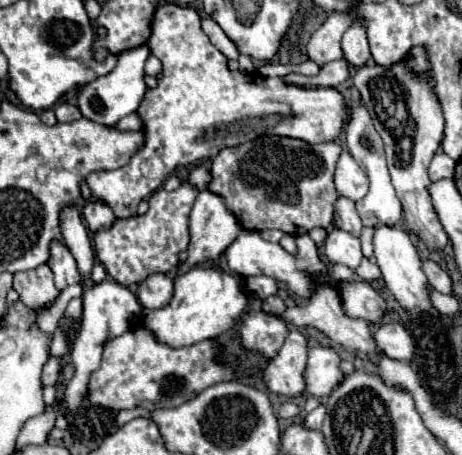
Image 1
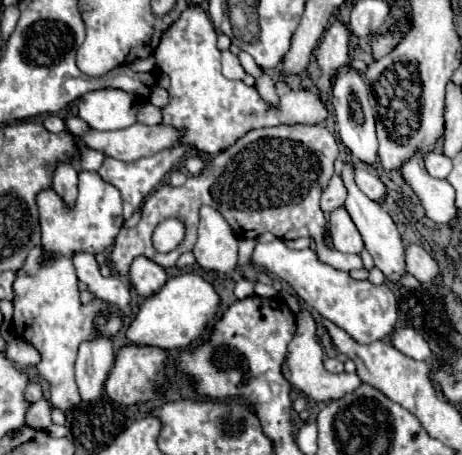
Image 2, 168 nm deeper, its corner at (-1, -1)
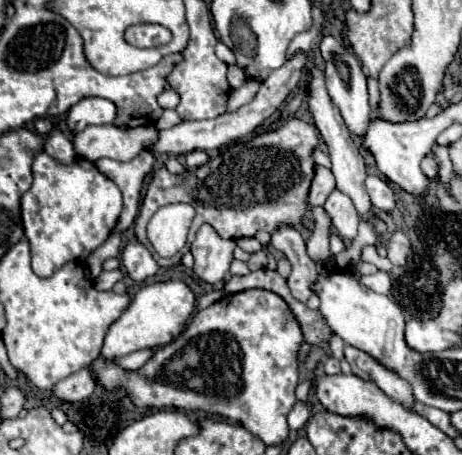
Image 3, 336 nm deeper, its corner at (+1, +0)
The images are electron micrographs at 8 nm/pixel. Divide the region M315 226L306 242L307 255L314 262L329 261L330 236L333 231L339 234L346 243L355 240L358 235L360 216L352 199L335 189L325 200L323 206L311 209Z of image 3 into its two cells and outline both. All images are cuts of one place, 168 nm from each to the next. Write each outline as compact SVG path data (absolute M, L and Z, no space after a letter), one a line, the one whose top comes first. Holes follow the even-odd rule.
M335 189L322 206L332 219L332 228L346 243L355 240L358 235L360 216L352 199Z
M313 206L311 209L315 226L306 242L307 255L314 262L329 261L332 258L330 251L330 236L333 232L332 219L322 206Z

